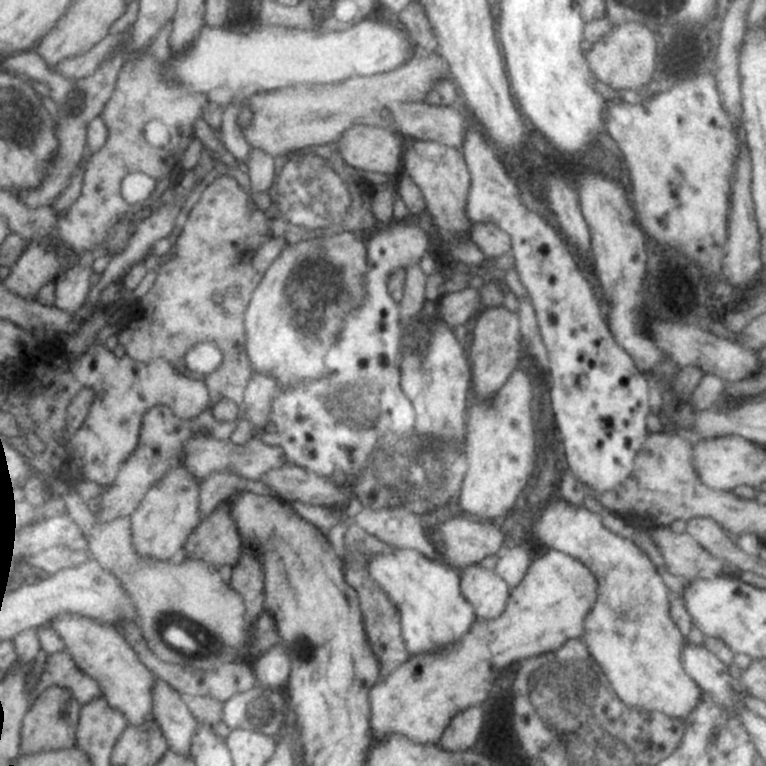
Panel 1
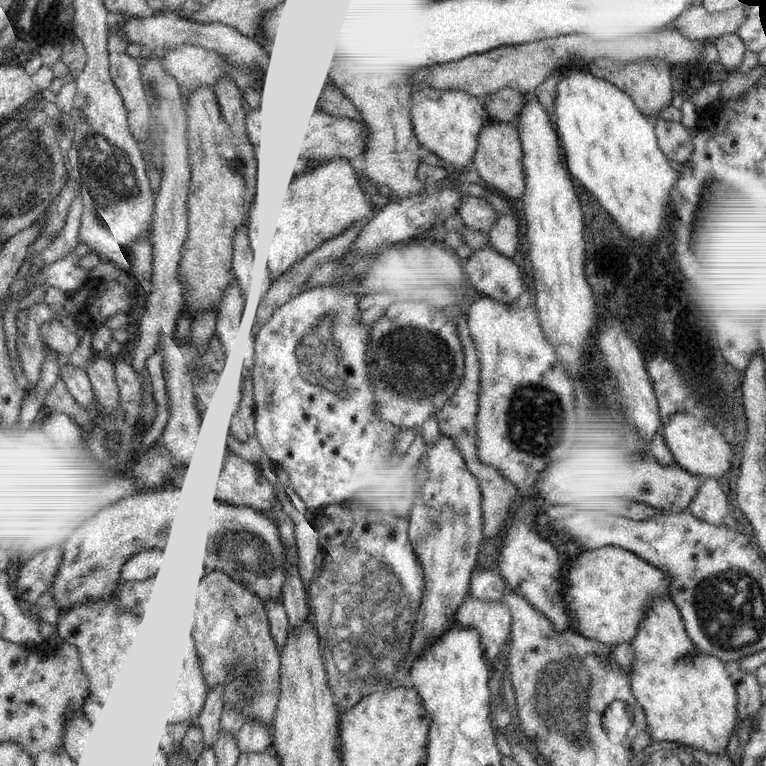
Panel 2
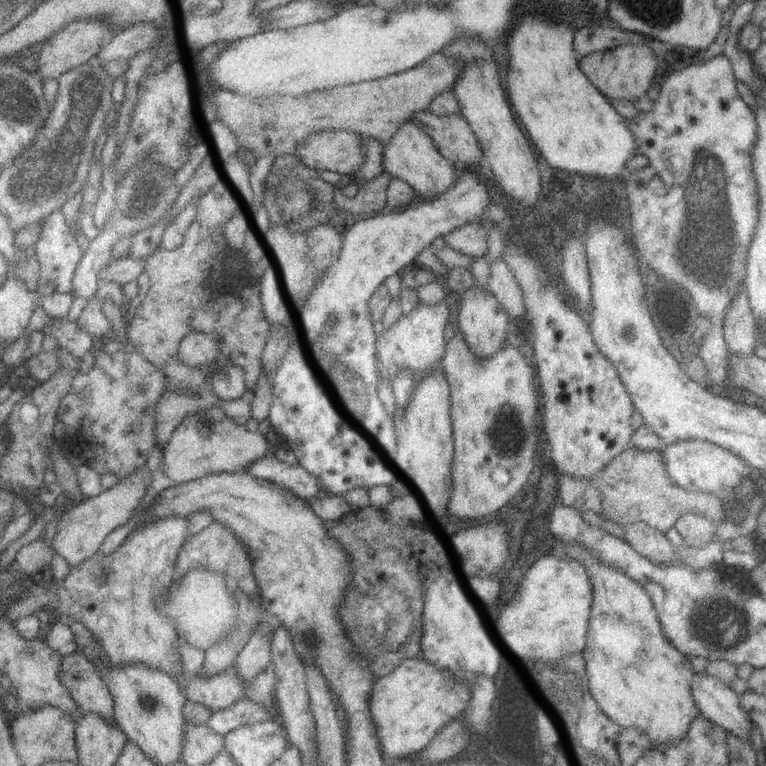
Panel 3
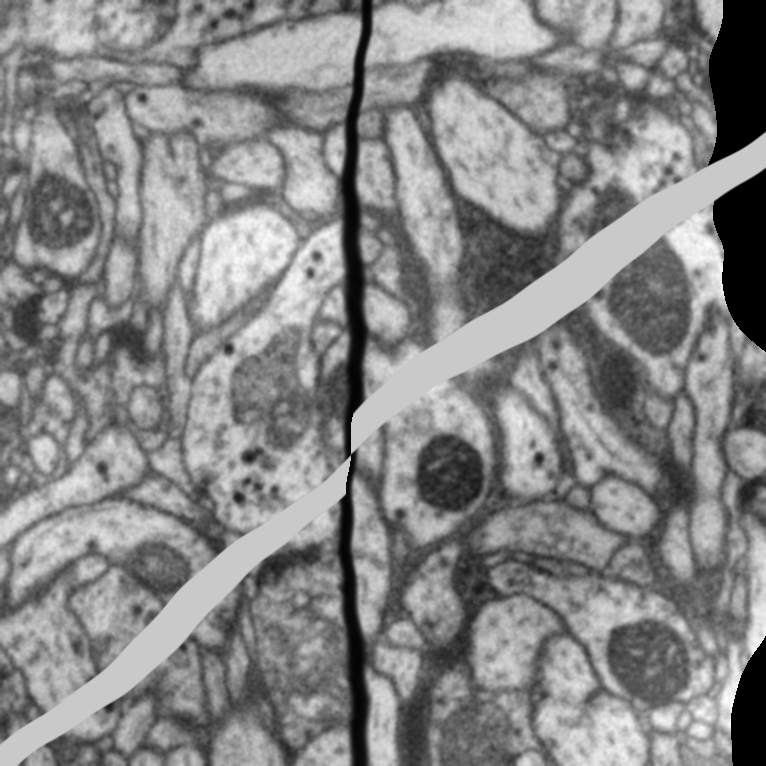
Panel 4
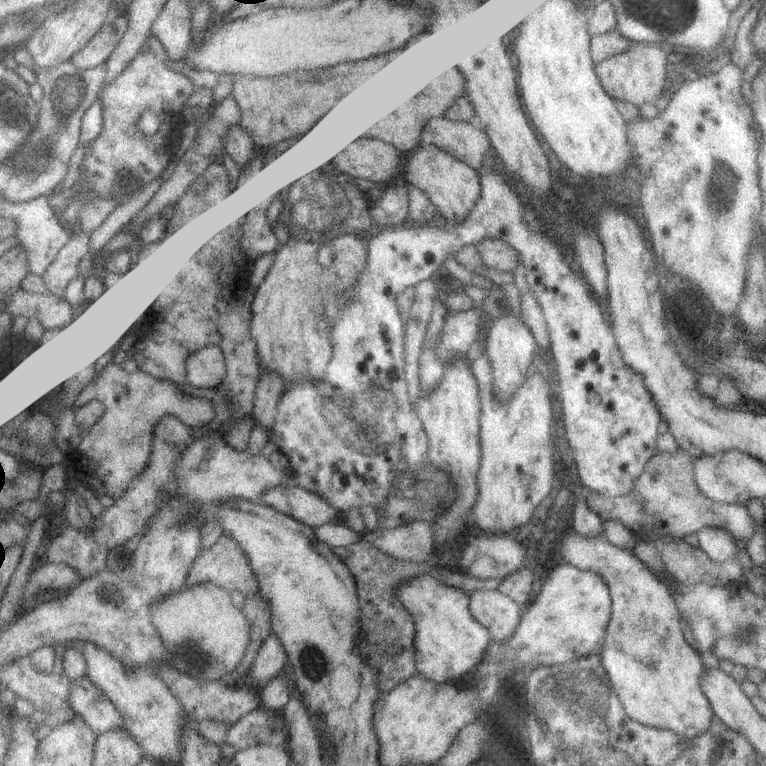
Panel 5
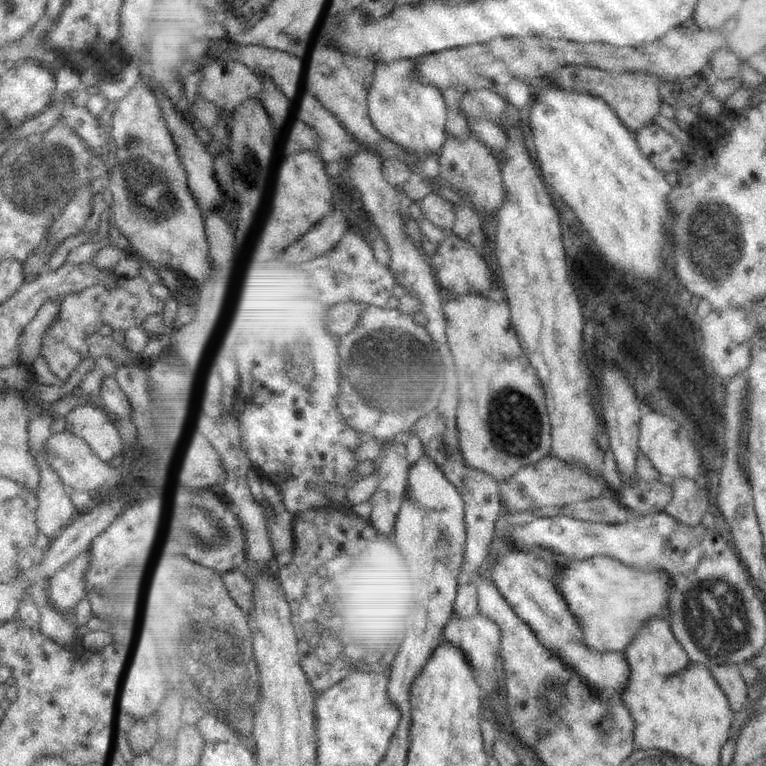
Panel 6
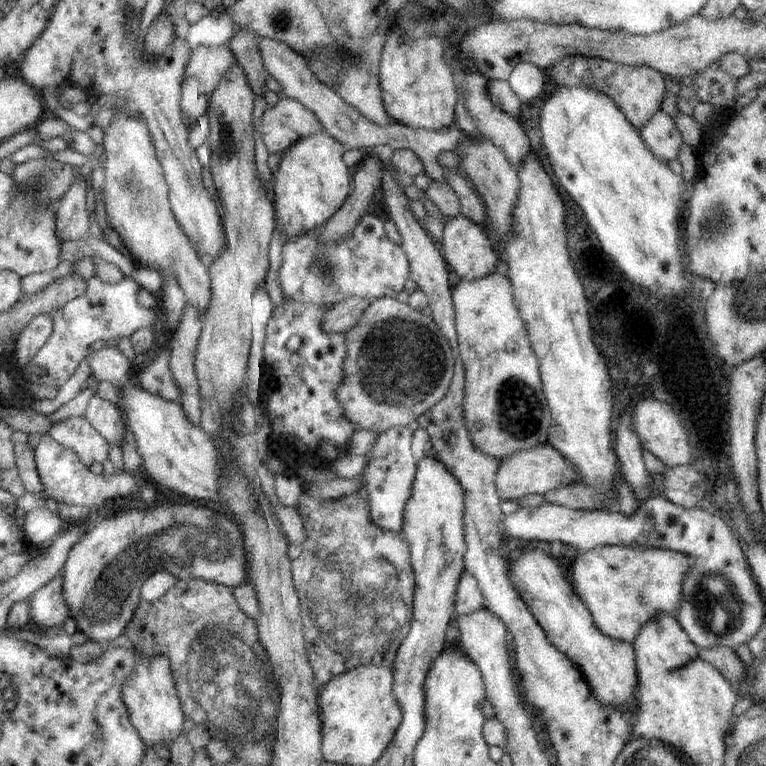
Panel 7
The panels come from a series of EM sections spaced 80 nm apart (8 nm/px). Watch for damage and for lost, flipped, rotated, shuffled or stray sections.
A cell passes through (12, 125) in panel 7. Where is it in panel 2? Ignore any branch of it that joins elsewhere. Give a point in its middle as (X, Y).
(5, 90)

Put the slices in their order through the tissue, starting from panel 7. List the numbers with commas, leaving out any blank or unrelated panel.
7, 6, 2, 4, 3, 5, 1

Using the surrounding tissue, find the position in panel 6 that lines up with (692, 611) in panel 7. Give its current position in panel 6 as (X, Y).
(691, 624)

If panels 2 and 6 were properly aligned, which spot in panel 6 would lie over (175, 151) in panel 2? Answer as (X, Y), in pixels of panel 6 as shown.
(222, 174)

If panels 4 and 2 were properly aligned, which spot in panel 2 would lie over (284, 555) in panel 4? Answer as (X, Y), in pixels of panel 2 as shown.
(338, 501)

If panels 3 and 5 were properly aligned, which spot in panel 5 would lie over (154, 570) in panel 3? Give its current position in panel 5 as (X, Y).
(159, 593)

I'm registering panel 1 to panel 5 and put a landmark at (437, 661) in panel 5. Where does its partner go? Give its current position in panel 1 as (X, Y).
(426, 647)

